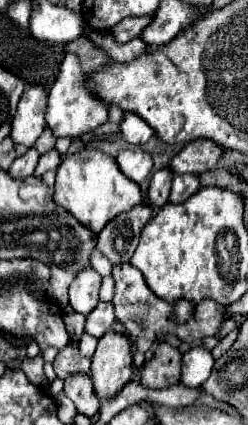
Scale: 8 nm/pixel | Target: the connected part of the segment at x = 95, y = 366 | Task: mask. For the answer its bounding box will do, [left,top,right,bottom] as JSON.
[92,332,132,398]

